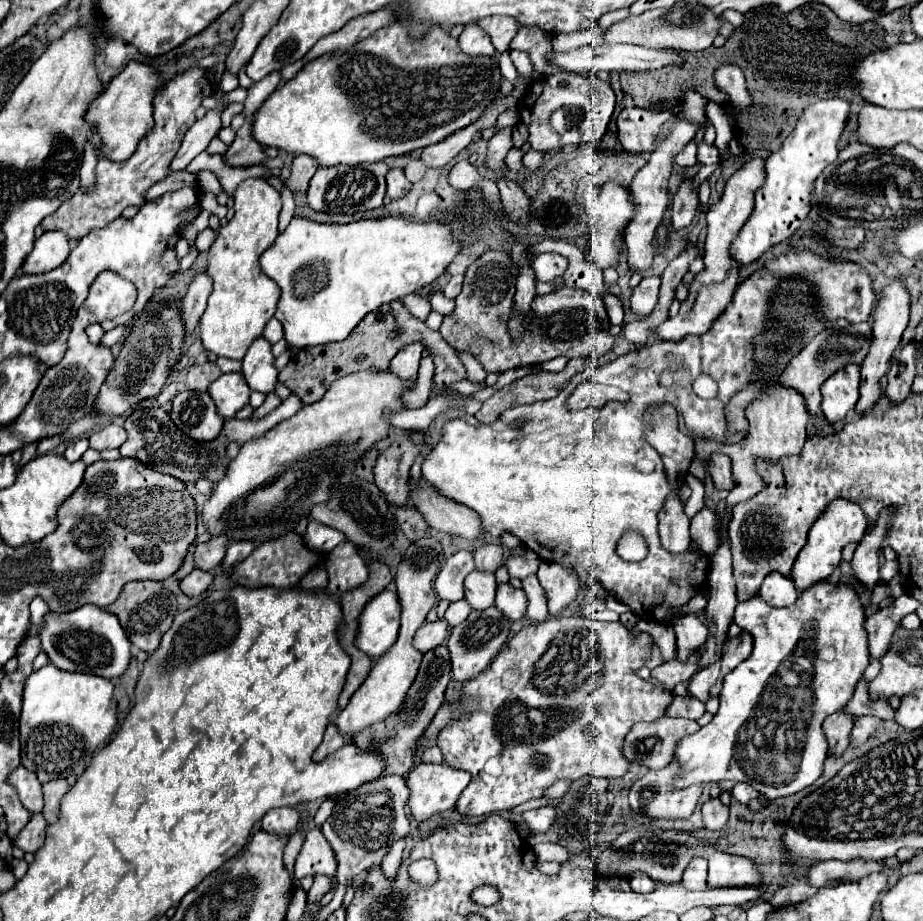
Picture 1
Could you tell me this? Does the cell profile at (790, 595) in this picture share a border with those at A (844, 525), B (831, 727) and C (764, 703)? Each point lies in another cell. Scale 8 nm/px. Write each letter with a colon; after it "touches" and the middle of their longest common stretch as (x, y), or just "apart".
A: touches (793, 584)
B: apart
C: touches (774, 606)

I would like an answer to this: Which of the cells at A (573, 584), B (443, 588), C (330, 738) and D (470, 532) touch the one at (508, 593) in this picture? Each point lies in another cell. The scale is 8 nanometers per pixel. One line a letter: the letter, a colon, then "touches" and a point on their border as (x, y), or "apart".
A: apart
B: apart
C: apart
D: apart

